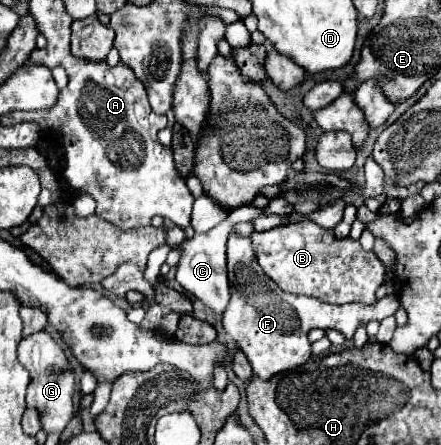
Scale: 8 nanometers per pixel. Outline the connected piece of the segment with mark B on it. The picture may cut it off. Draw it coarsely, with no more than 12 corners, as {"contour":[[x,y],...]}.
{"contour":[[313,220],[249,238],[285,292],[373,304],[385,264]]}

